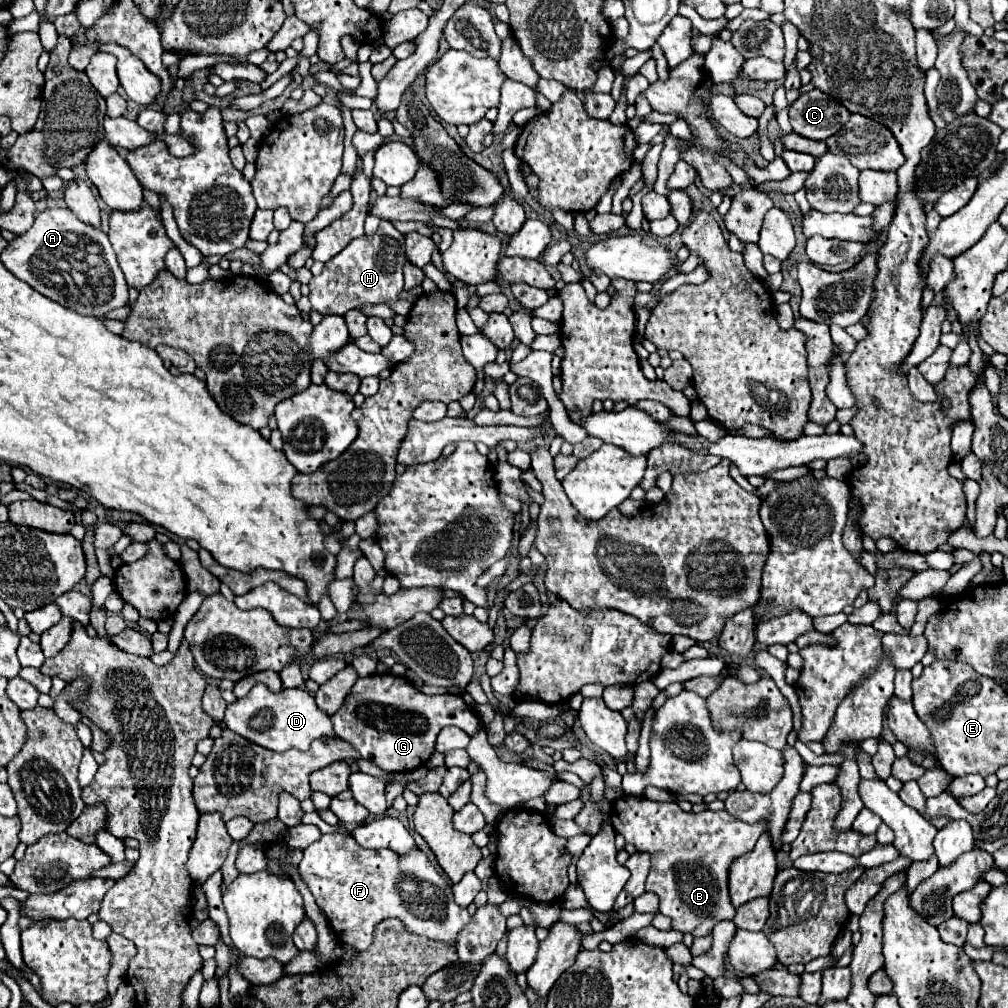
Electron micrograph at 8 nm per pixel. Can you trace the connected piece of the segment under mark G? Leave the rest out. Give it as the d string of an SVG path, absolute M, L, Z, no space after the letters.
M373 674L357 678L345 704L331 716L333 730L347 740L365 760L371 760L385 772L411 772L423 766L435 750L435 738L445 726L457 726L475 736L483 724L473 708L459 694L427 696L419 692L405 676Z

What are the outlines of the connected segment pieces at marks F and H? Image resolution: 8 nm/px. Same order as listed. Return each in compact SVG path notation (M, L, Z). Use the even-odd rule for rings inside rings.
M333 832L323 834L303 850L299 872L317 906L327 916L339 944L359 952L369 948L373 928L385 918L399 918L419 936L449 942L455 942L461 926L469 922L467 908L455 904L449 882L419 848L403 856L387 848L367 850L349 834Z
M381 220L377 232L373 236L361 236L351 240L333 260L325 262L325 268L319 276L313 276L309 282L309 300L313 310L319 314L345 314L349 310L363 310L365 304L383 304L383 302L397 302L401 300L399 294L403 292L403 264L405 264L405 242L403 234L387 220Z

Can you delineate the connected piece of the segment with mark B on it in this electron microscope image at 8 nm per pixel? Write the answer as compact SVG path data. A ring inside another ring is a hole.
M623 796L615 800L611 822L615 832L621 834L627 844L633 844L637 850L651 854L651 872L645 884L645 892L657 894L659 914L667 914L673 920L671 930L691 932L693 936L709 936L717 922L733 920L735 908L729 900L729 890L727 890L729 866L739 856L751 852L759 836L769 830L769 824L765 820L747 824L733 818L725 810L721 812L703 810L699 814L683 812L675 802L649 802L645 796Z

